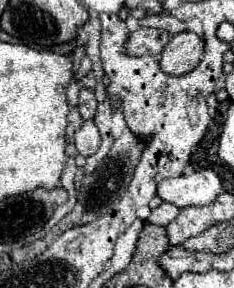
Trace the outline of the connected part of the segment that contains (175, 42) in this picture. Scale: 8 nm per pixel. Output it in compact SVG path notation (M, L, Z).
M181 31L173 35L161 53L161 71L167 75L183 75L193 71L203 57L203 47L205 41L191 31Z

